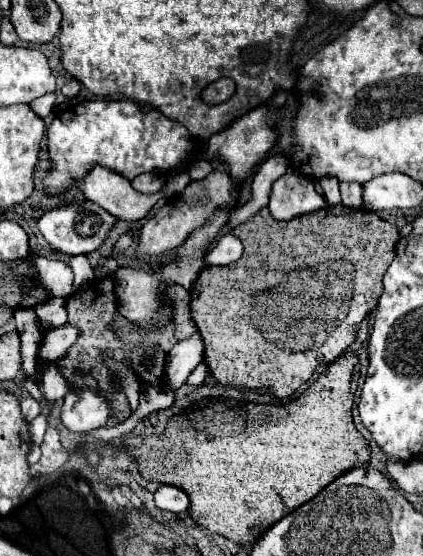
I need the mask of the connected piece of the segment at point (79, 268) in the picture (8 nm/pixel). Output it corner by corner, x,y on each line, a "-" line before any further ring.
75,255
69,261
73,273
75,273
75,289
83,289
89,281
95,279
95,271
87,259
87,255

